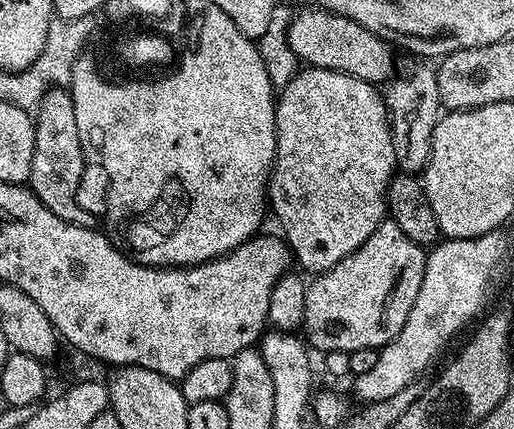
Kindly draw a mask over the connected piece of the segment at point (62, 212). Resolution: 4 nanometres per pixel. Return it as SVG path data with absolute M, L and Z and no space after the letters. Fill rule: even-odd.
M56 85L47 91L34 120L33 169L29 180L31 190L49 209L53 209L53 213L57 213L57 217L79 223L82 227L92 226L90 213L79 204L78 199L85 152L77 133L77 116L73 113L70 90L66 86Z

